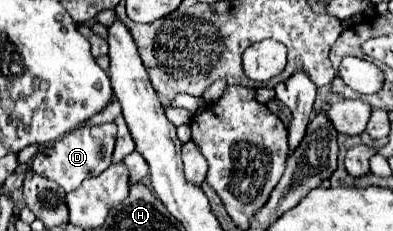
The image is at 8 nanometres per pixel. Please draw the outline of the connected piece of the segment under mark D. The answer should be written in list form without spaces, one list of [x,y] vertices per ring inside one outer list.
[[[116,124],[82,126],[82,128],[76,128],[74,132],[68,132],[58,142],[40,148],[38,154],[34,156],[30,168],[38,176],[46,176],[48,180],[54,180],[60,188],[70,192],[70,190],[78,188],[86,178],[98,176],[112,164],[114,142],[116,142]]]

